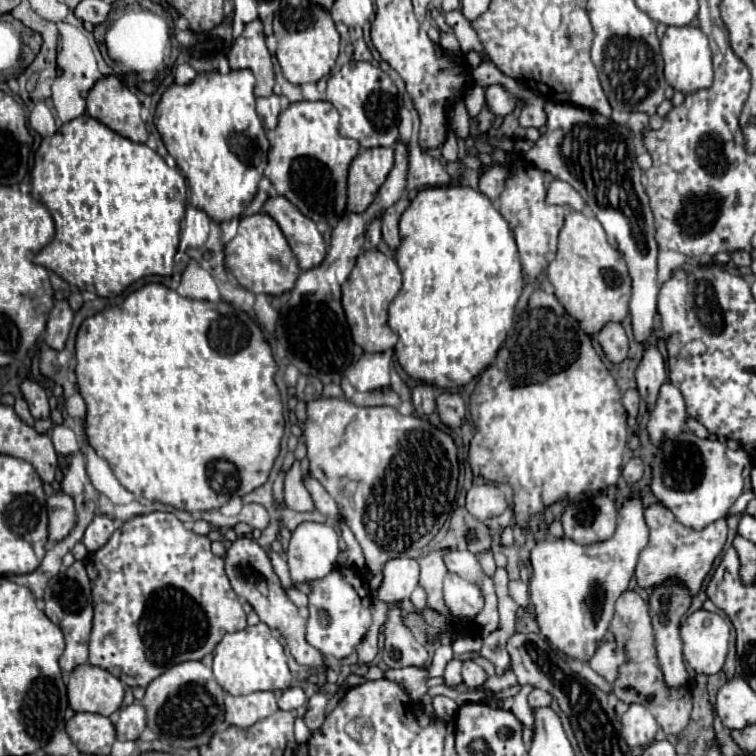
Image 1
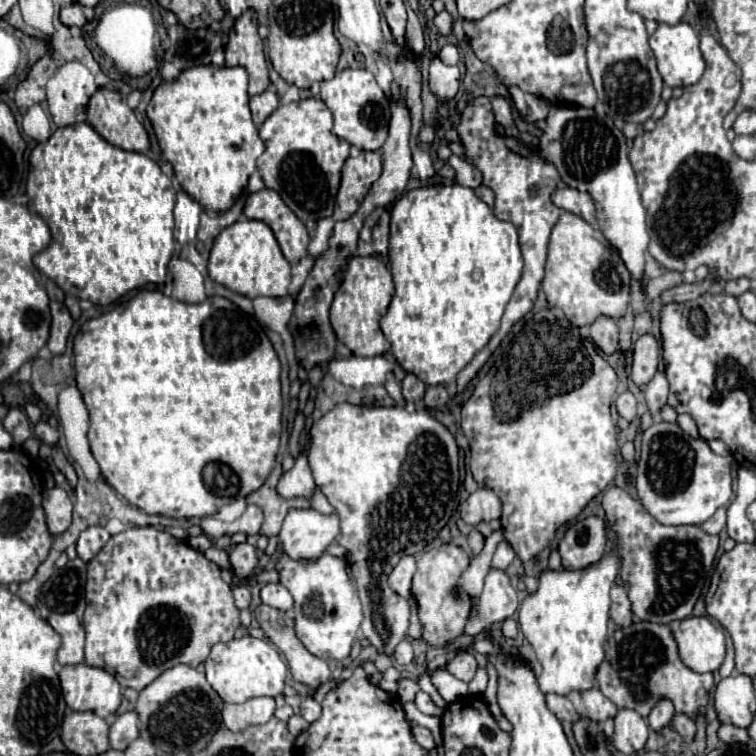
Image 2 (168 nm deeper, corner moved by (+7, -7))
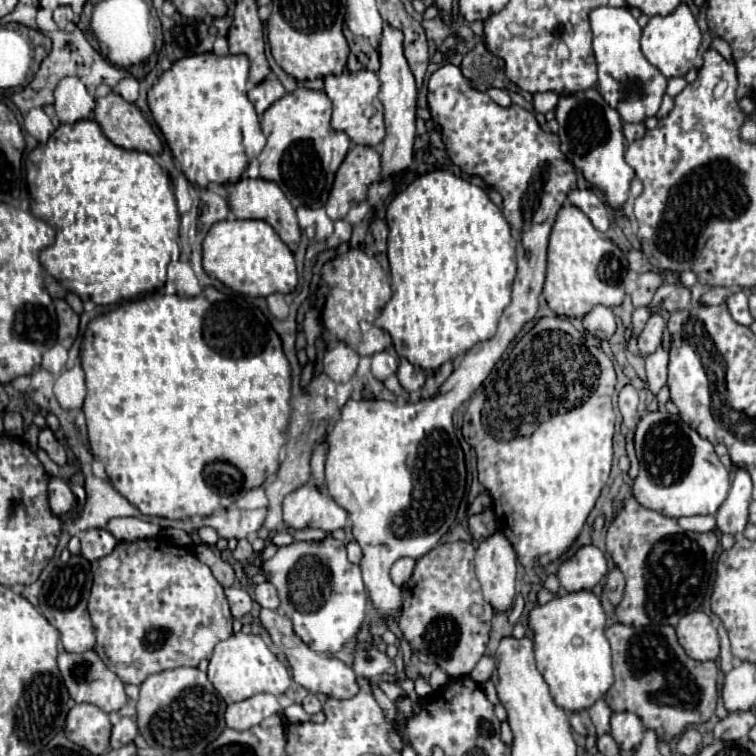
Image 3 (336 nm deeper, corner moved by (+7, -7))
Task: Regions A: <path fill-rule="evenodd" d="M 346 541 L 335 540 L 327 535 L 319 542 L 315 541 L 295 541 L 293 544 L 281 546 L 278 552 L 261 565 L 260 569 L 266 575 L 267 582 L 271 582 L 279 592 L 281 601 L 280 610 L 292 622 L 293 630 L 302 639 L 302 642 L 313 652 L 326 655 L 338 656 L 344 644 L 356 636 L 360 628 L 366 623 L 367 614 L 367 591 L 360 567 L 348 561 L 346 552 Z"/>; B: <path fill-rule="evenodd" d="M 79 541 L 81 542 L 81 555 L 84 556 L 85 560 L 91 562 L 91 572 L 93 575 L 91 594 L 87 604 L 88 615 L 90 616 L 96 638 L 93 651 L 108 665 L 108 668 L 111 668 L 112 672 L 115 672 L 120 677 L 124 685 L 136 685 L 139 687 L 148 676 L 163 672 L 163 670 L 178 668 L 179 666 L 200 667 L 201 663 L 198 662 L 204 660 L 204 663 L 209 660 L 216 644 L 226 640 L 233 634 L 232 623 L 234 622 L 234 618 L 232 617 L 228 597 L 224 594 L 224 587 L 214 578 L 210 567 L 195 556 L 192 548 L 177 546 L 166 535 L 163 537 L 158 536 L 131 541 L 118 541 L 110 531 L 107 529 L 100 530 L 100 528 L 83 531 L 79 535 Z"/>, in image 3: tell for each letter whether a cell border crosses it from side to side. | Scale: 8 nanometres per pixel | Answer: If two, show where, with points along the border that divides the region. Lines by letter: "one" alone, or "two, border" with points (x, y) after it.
A: one
B: two, border (118, 541), (108, 553), (91, 563)

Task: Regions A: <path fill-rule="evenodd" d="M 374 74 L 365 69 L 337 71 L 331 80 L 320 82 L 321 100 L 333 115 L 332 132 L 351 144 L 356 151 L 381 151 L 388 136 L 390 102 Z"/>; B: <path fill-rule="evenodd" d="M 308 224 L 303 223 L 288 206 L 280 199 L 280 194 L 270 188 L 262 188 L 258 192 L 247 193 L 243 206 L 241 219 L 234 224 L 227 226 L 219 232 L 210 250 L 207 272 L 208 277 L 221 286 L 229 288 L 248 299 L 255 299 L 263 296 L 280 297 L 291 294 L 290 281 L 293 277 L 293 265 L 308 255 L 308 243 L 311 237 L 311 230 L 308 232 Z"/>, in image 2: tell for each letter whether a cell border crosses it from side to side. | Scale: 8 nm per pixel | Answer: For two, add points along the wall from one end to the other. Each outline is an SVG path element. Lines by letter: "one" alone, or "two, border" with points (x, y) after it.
A: one
B: two, border (242, 216), (263, 221), (273, 233), (281, 253), (292, 266)

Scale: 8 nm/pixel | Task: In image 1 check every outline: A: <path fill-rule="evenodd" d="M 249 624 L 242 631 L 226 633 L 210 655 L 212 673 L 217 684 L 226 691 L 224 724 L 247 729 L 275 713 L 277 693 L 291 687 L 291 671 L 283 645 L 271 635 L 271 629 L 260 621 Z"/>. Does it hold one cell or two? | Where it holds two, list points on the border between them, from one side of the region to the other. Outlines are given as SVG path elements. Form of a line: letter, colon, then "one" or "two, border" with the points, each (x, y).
A: two, border (276, 693), (270, 690), (257, 690), (240, 695), (226, 694)

